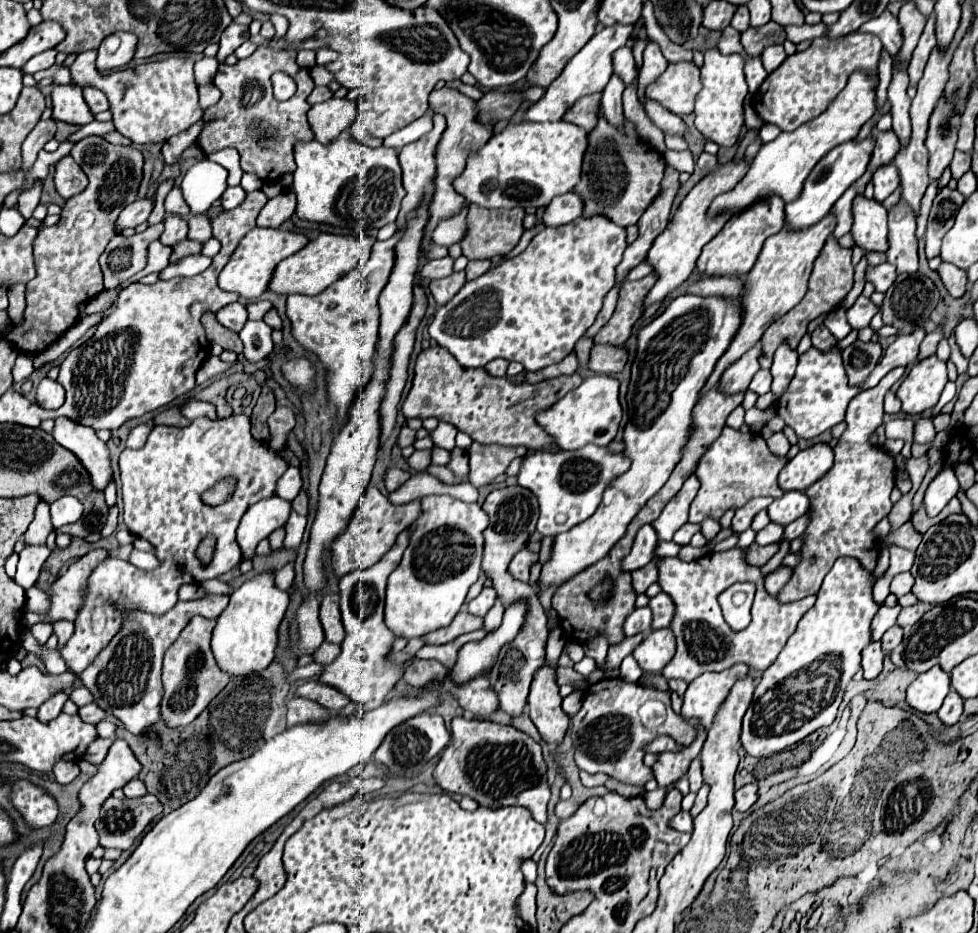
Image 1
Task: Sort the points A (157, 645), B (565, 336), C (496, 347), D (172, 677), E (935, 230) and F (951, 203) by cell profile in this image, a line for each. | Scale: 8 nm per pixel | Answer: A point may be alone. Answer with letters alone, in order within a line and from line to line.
A
B C
D
E F

